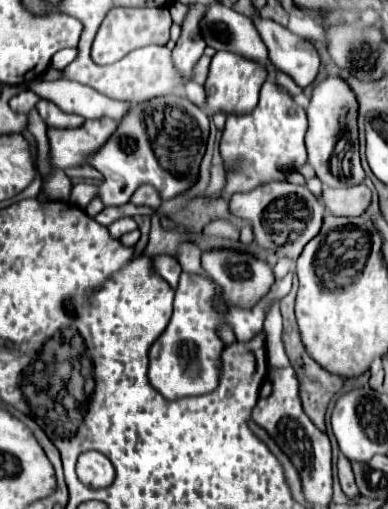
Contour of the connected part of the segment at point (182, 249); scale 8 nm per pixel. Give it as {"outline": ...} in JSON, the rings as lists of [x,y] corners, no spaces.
{"outline":[[[184,241],[184,243],[178,245],[176,259],[178,259],[178,263],[182,265],[184,271],[206,275],[204,269],[200,267],[200,255],[202,255],[202,251],[200,251],[198,245],[194,245],[194,243],[190,243],[190,241]]]}

